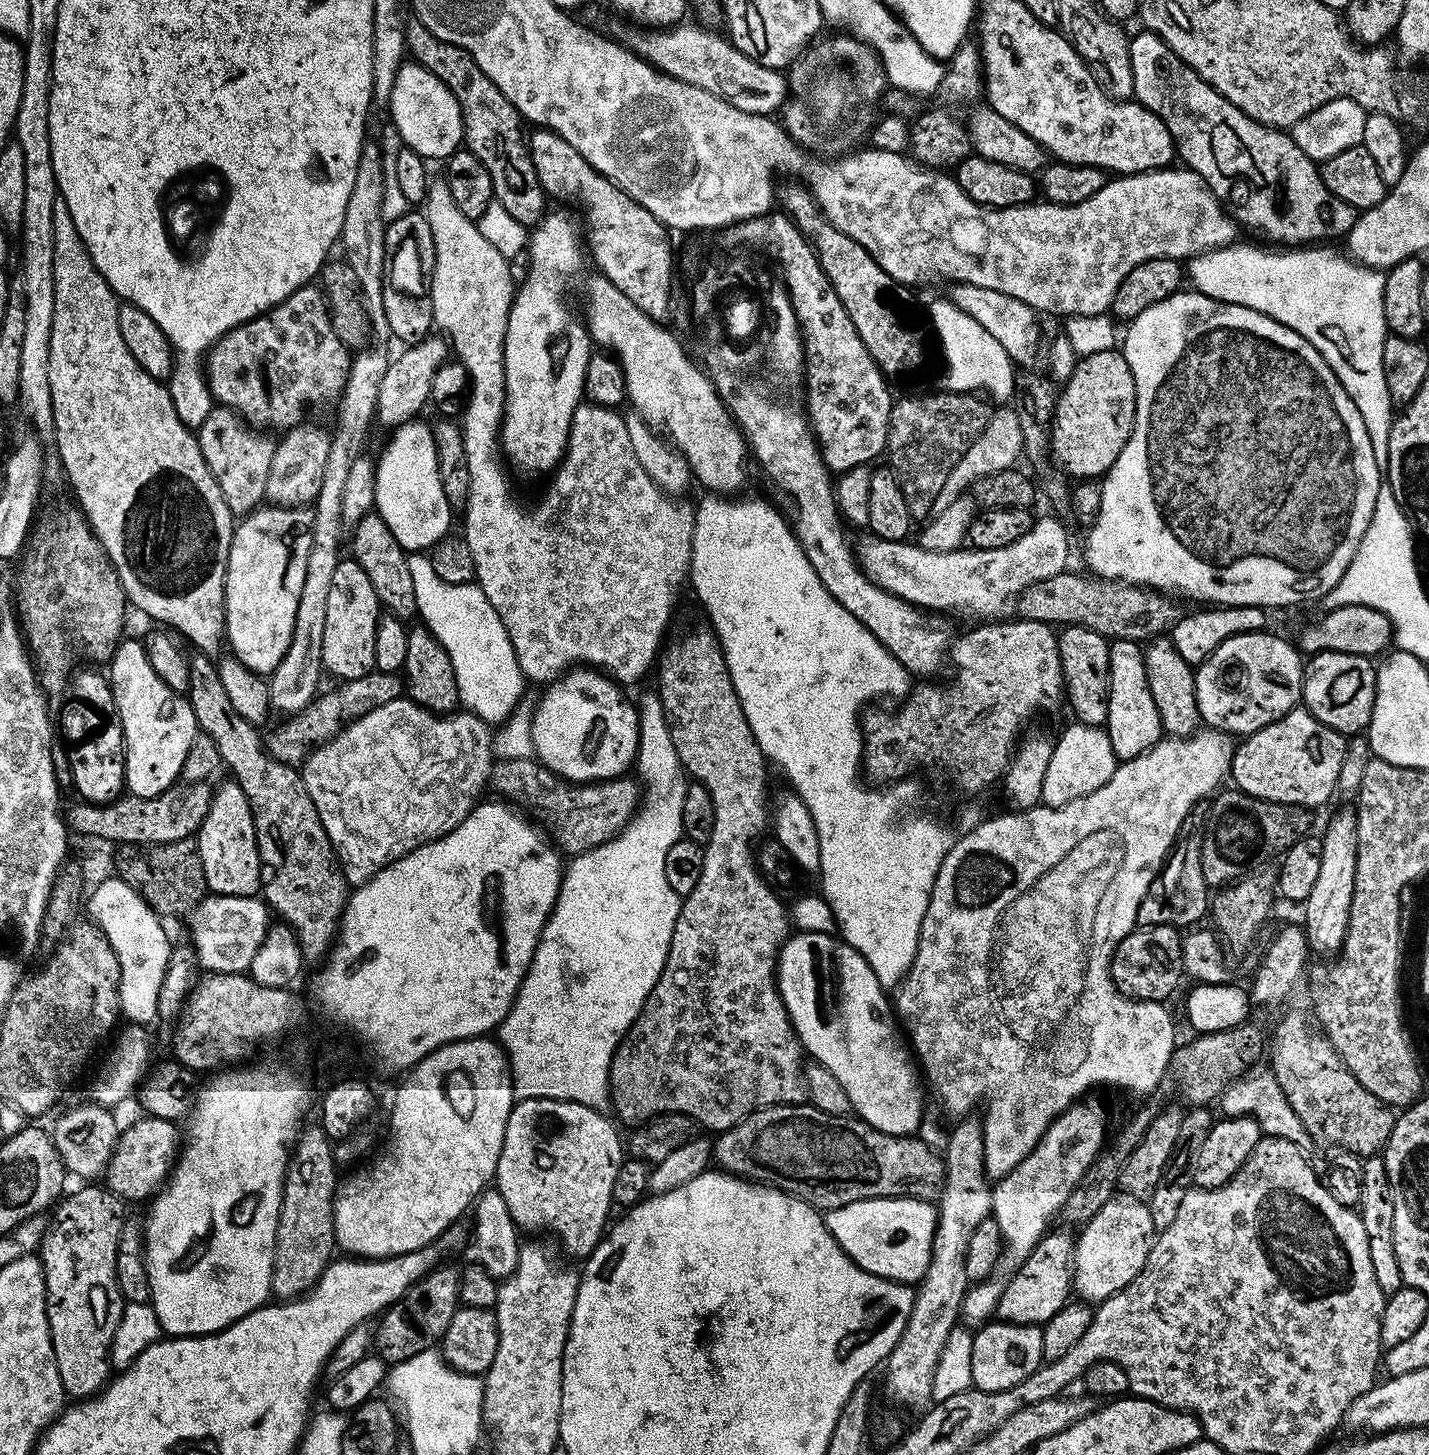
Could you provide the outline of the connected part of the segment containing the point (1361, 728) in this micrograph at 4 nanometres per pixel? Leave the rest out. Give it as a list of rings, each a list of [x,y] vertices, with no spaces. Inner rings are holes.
[[[1341,652],[1315,653],[1304,665],[1303,707],[1314,714],[1318,722],[1330,726],[1346,738],[1363,733],[1372,721],[1376,701],[1376,670],[1377,665],[1366,656]]]

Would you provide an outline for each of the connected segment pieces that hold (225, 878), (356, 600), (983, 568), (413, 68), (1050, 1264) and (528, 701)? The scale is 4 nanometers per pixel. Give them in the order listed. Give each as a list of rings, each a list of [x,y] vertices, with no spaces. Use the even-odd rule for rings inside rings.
[[[225,779],[224,785],[217,787],[212,794],[212,805],[205,820],[200,826],[199,832],[194,836],[198,846],[198,854],[202,858],[202,870],[206,874],[208,892],[218,896],[255,896],[261,891],[260,882],[260,855],[256,845],[256,835],[254,834],[254,818],[250,810],[250,802],[242,790],[242,786],[235,780]]]
[[[341,558],[330,581],[330,598],[326,598],[326,626],[322,630],[320,662],[325,673],[337,676],[337,681],[357,680],[374,671],[374,638],[382,605],[374,594],[374,582],[366,578],[366,570],[351,558]]]
[[[1049,515],[1042,517],[1041,520],[1039,517],[1028,533],[1000,549],[968,546],[954,552],[931,552],[920,547],[916,542],[879,540],[878,537],[869,535],[868,540],[855,545],[854,551],[856,559],[860,561],[860,567],[875,584],[906,602],[915,604],[917,608],[921,610],[941,608],[944,612],[953,608],[956,612],[973,612],[976,616],[984,616],[980,618],[985,621],[992,622],[997,618],[1008,618],[1013,615],[1016,598],[1022,590],[1026,590],[1034,582],[1042,582],[1046,578],[1057,576],[1058,573],[1069,567],[1068,532],[1064,529],[1063,522],[1060,521],[1063,519]]]
[[[405,62],[398,70],[398,78],[394,78],[394,90],[390,90],[386,111],[389,112],[388,116],[392,124],[398,128],[398,134],[403,140],[403,147],[412,148],[428,162],[440,159],[443,161],[446,156],[444,147],[448,144],[448,132],[459,133],[462,128],[460,107],[456,104],[454,94],[450,94],[447,86],[437,76],[430,74],[430,70],[426,70],[415,62]]]
[[[1052,1230],[1041,1236],[1034,1250],[1030,1250],[1024,1265],[1007,1277],[1002,1294],[998,1298],[998,1306],[994,1313],[995,1319],[1005,1324],[1035,1324],[1037,1326],[1050,1322],[1050,1318],[1054,1318],[1054,1314],[1058,1314],[1058,1310],[1062,1310],[1062,1306],[1068,1303],[1073,1295],[1072,1259],[1075,1249],[1076,1236],[1073,1233]]]
[[[411,553],[408,561],[417,613],[423,618],[423,625],[435,634],[436,640],[450,654],[451,665],[454,666],[458,680],[461,705],[482,717],[490,726],[497,726],[508,717],[500,729],[495,729],[492,737],[495,759],[533,759],[536,751],[532,731],[538,696],[537,693],[528,692],[521,698],[526,678],[518,666],[516,651],[513,650],[508,631],[502,625],[501,616],[491,606],[478,584],[442,582],[442,578],[434,572],[431,559],[423,553]]]

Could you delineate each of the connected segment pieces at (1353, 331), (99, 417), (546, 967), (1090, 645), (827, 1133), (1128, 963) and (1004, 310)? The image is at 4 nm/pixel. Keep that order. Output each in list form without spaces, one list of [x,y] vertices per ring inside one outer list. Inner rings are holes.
[[[1240,243],[1211,248],[1187,261],[1186,274],[1193,280],[1195,291],[1223,304],[1258,310],[1313,344],[1358,406],[1358,414],[1366,422],[1366,434],[1370,434],[1374,460],[1380,469],[1387,469],[1394,405],[1382,371],[1382,348],[1388,335],[1382,303],[1384,272],[1340,257],[1328,246],[1267,252]]]
[[[57,198],[54,202],[54,326],[50,330],[50,394],[54,410],[52,431],[54,441],[56,440],[56,452],[60,455],[60,464],[64,467],[65,474],[68,475],[68,484],[72,487],[73,494],[76,495],[75,503],[83,512],[84,519],[88,521],[98,542],[102,542],[114,570],[118,570],[118,578],[122,582],[124,593],[128,595],[129,605],[135,611],[137,608],[138,611],[145,612],[152,620],[161,620],[164,623],[161,625],[175,630],[185,641],[186,639],[192,640],[193,649],[216,658],[221,655],[226,644],[224,587],[232,545],[234,517],[222,499],[222,490],[218,490],[218,482],[214,482],[214,474],[210,474],[210,466],[206,466],[206,458],[202,458],[202,450],[196,441],[195,431],[186,427],[182,418],[178,418],[178,410],[174,410],[174,402],[170,398],[167,387],[150,374],[146,374],[146,370],[138,366],[134,354],[126,350],[122,330],[118,330],[120,305],[121,301],[106,282],[106,278],[98,274],[78,234],[78,226],[74,226],[74,218],[70,218],[70,210],[66,210],[66,202]]]
[[[655,691],[646,693],[641,700],[638,700],[638,715],[640,717],[640,751],[636,754],[634,768],[635,771],[640,771],[639,779],[646,789],[646,795],[643,797],[636,815],[614,839],[594,850],[583,852],[580,856],[573,856],[567,861],[560,878],[560,893],[556,904],[552,907],[552,913],[548,915],[548,921],[542,930],[538,946],[534,950],[534,958],[530,962],[528,973],[524,975],[524,980],[512,1003],[512,1009],[508,1011],[498,1029],[498,1043],[504,1049],[504,1053],[508,1055],[508,1064],[512,1067],[512,1090],[521,1100],[537,1096],[538,1098],[578,1102],[597,1110],[607,1109],[610,1104],[608,1091],[610,1062],[614,1058],[617,1046],[624,1041],[624,1037],[632,1029],[632,1023],[638,1018],[650,990],[654,990],[668,957],[670,938],[674,934],[674,922],[680,913],[682,898],[678,894],[674,894],[674,890],[670,890],[670,886],[666,882],[666,850],[670,850],[670,846],[674,846],[674,842],[678,842],[685,835],[684,795],[688,792],[689,781],[686,779],[680,759],[676,756],[674,742],[670,738],[668,729],[668,719],[664,716],[664,707]]]
[[[1070,624],[1059,629],[1056,637],[1058,642],[1058,654],[1060,665],[1064,675],[1063,695],[1066,697],[1066,704],[1072,707],[1075,723],[1104,728],[1108,723],[1110,714],[1110,641],[1107,636],[1090,630],[1084,624]]]
[[[801,1102],[799,1104],[775,1104],[773,1108],[763,1108],[754,1114],[750,1114],[741,1124],[736,1124],[733,1128],[728,1128],[725,1132],[719,1133],[714,1140],[714,1160],[723,1171],[732,1173],[733,1176],[743,1176],[749,1180],[754,1180],[758,1184],[770,1184],[774,1188],[780,1188],[783,1192],[791,1192],[799,1200],[804,1200],[817,1210],[827,1210],[830,1208],[841,1208],[850,1202],[859,1200],[876,1200],[880,1196],[909,1196],[915,1200],[935,1201],[944,1188],[944,1162],[941,1153],[929,1146],[919,1135],[895,1136],[886,1134],[882,1130],[874,1130],[865,1120],[857,1118],[855,1115],[831,1116],[822,1110],[818,1110],[811,1102]]]
[[[1172,925],[1135,927],[1118,946],[1110,962],[1110,974],[1116,988],[1131,1000],[1167,1001],[1167,996],[1179,986],[1184,976],[1182,966],[1182,936]]]
[[[953,283],[951,288],[951,303],[957,304],[963,312],[970,314],[970,318],[977,320],[982,330],[987,330],[998,341],[998,346],[1006,350],[1013,365],[1023,366],[1028,370],[1037,367],[1035,364],[1040,360],[1041,317],[1035,308],[1018,298],[1010,298],[1010,294],[1002,294],[998,290],[986,290],[982,286]]]

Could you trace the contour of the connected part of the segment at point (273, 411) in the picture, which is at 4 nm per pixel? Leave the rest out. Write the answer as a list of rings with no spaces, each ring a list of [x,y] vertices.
[[[305,286],[300,288],[294,294],[290,294],[281,304],[277,304],[275,308],[270,308],[266,312],[255,316],[253,320],[247,320],[246,323],[240,324],[237,328],[231,328],[226,335],[220,337],[215,344],[212,345],[206,356],[206,379],[208,381],[208,389],[212,392],[212,399],[217,405],[233,408],[239,416],[244,417],[254,428],[261,430],[273,430],[272,428],[281,428],[287,430],[297,428],[305,419],[304,411],[307,408],[316,408],[319,404],[335,405],[340,397],[344,395],[344,387],[348,381],[348,371],[352,365],[352,356],[350,350],[342,342],[342,338],[338,338],[338,334],[334,332],[334,326],[330,322],[330,314],[328,313],[328,301],[324,298],[324,293],[319,287]]]

